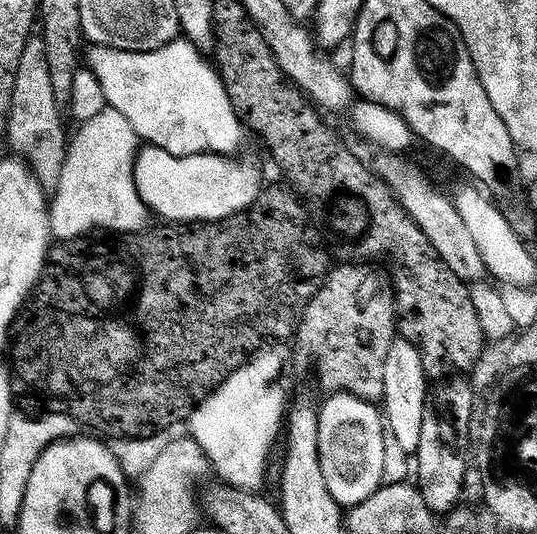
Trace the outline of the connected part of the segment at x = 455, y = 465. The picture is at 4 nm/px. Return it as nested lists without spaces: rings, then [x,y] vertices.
[[[455,377],[457,378],[438,390],[437,396],[432,397],[431,405],[424,409],[419,443],[413,452],[414,465],[416,467],[419,465],[419,480],[417,480],[419,492],[428,508],[440,516],[456,507],[460,501],[459,497],[461,499],[464,497],[463,476],[469,469],[469,463],[463,459],[458,446],[457,434],[452,424],[438,410],[440,407],[451,414],[459,414],[463,422],[469,420],[475,402],[473,401],[473,390],[467,381],[461,379],[464,377]]]

